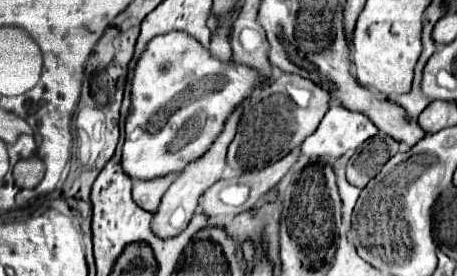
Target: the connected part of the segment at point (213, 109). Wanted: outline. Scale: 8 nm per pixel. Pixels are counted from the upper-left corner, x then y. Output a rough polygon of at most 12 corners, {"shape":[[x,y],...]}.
{"shape":[[182,30],[134,68],[122,170],[182,172],[266,78]]}

